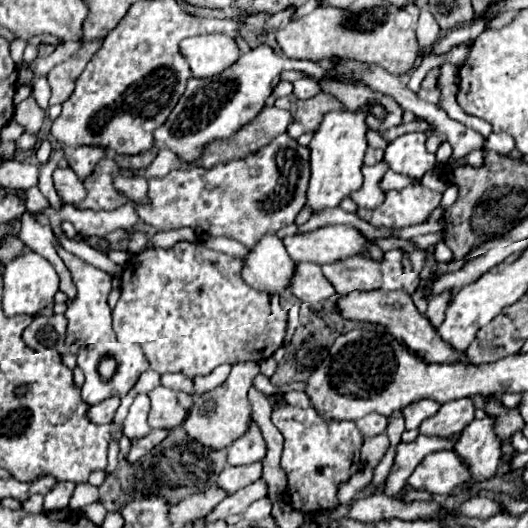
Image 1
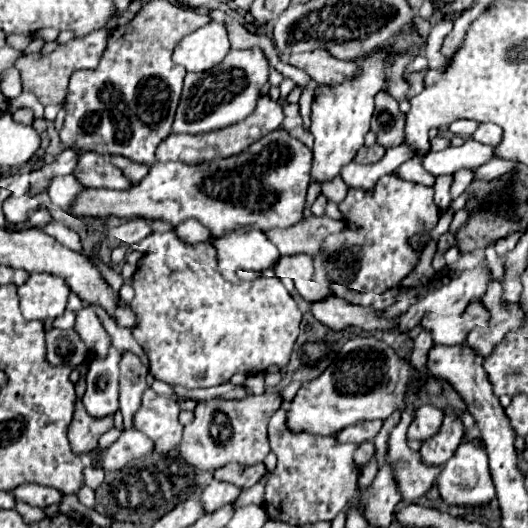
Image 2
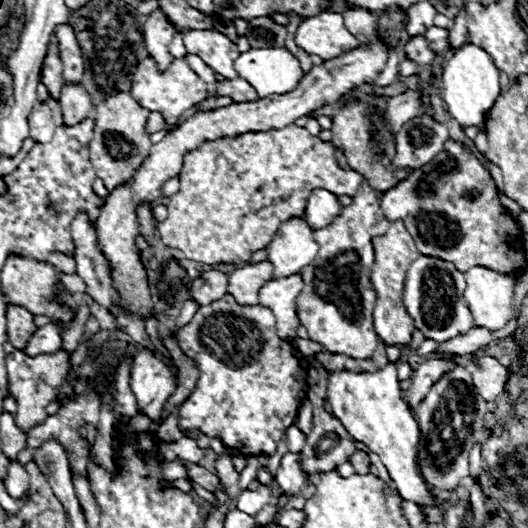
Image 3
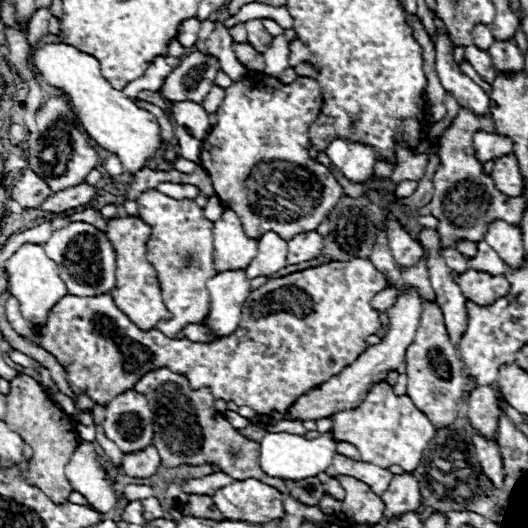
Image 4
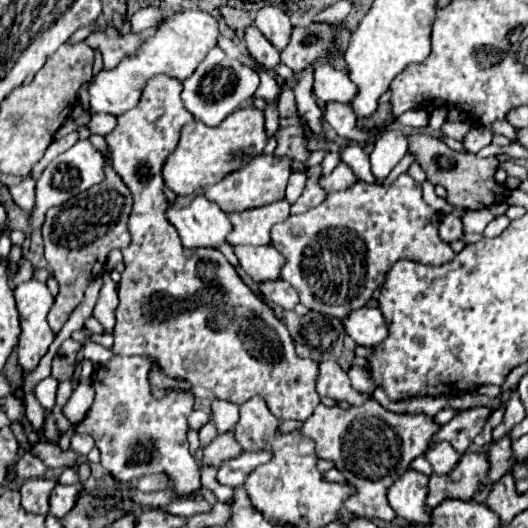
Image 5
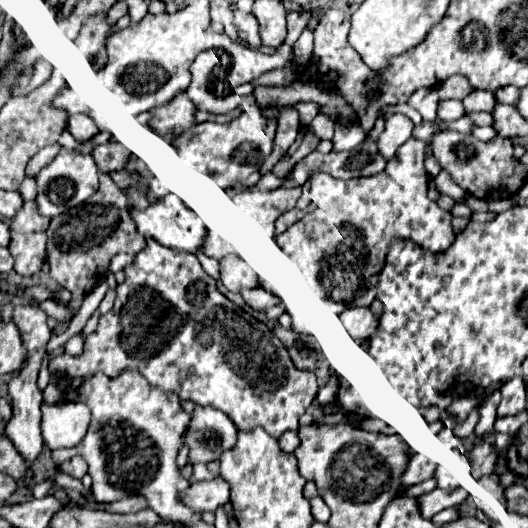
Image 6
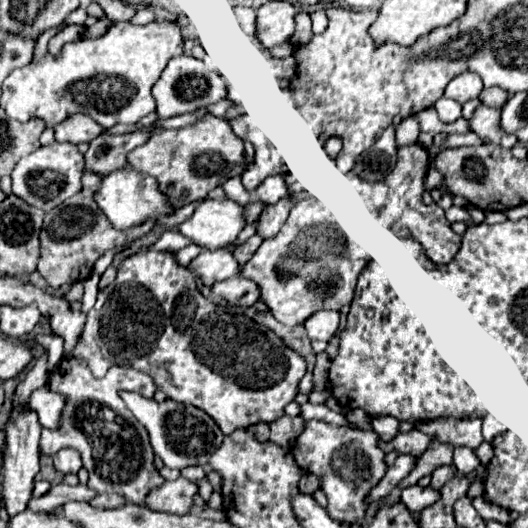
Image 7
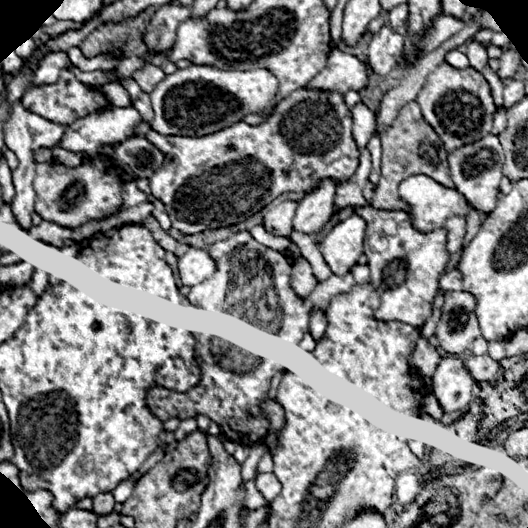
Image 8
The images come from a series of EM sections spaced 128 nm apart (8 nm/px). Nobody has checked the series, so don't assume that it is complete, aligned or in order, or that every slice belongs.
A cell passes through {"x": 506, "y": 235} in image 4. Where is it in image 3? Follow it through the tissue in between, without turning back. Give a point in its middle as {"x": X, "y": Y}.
{"x": 31, "y": 283}

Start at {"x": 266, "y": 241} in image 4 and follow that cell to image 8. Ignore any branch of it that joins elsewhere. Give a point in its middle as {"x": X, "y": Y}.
{"x": 317, "y": 206}

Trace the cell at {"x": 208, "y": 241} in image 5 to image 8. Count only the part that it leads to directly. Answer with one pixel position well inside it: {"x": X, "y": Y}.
{"x": 429, "y": 203}

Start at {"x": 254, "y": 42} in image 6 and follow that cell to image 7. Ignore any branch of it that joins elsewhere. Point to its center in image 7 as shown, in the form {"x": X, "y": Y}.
{"x": 244, "y": 19}

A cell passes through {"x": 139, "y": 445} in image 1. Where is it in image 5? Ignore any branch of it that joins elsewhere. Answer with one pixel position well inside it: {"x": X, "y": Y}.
{"x": 50, "y": 454}

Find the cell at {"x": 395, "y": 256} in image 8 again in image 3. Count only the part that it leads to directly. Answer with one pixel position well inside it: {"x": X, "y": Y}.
{"x": 395, "y": 249}

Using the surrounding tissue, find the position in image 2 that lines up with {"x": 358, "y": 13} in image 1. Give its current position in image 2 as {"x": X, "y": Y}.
{"x": 358, "y": 8}

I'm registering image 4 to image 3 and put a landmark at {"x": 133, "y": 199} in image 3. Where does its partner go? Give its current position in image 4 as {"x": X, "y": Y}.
{"x": 404, "y": 308}

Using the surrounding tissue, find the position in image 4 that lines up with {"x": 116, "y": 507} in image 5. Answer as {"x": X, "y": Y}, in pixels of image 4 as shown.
{"x": 462, "y": 469}

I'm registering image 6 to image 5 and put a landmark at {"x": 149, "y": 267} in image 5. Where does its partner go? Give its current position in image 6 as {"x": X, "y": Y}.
{"x": 146, "y": 281}

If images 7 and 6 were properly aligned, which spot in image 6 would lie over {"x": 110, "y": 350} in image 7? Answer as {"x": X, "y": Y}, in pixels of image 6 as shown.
{"x": 121, "y": 354}

